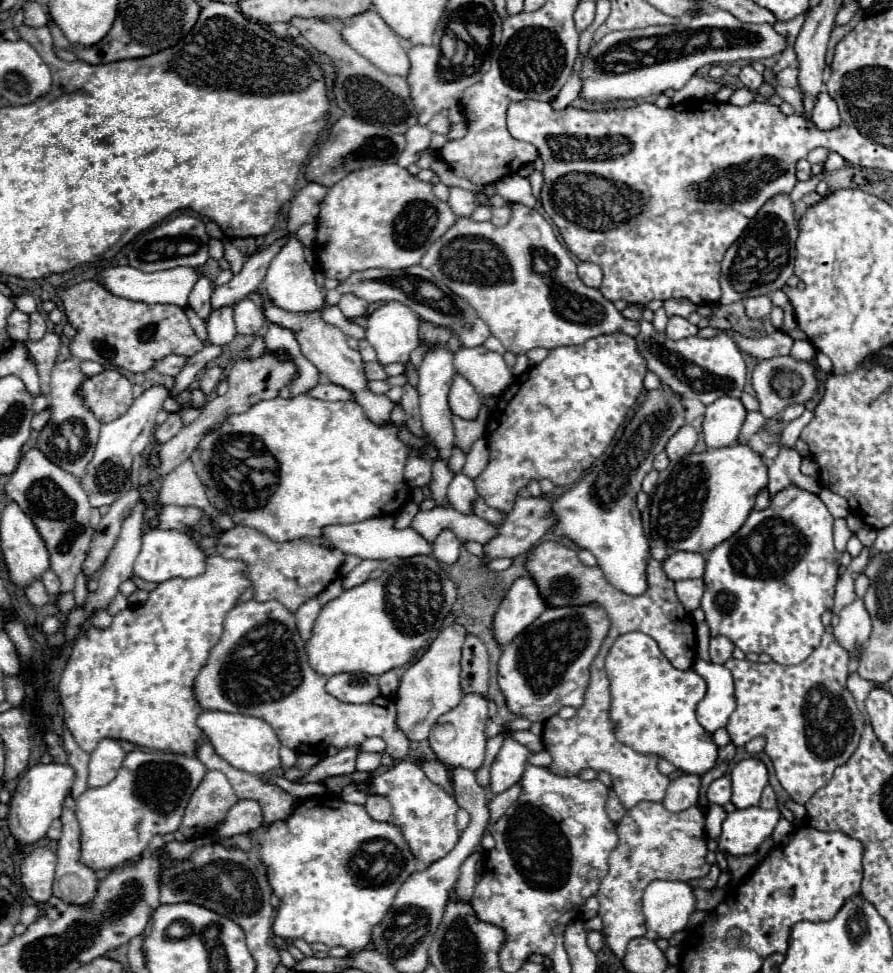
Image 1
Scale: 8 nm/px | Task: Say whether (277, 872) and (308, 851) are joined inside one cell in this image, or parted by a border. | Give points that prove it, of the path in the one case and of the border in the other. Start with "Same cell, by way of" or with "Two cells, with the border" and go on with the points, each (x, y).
Same cell, by way of (291, 858)

